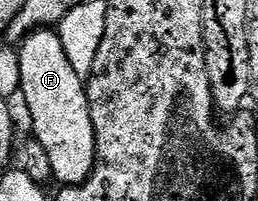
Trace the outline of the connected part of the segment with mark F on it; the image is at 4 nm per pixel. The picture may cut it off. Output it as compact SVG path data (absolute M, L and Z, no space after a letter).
M54 30L34 31L23 40L18 51L17 87L27 102L34 138L41 141L41 149L45 149L45 157L53 165L53 176L60 179L60 184L83 183L91 178L95 162L95 134L85 79L69 65L65 48Z

